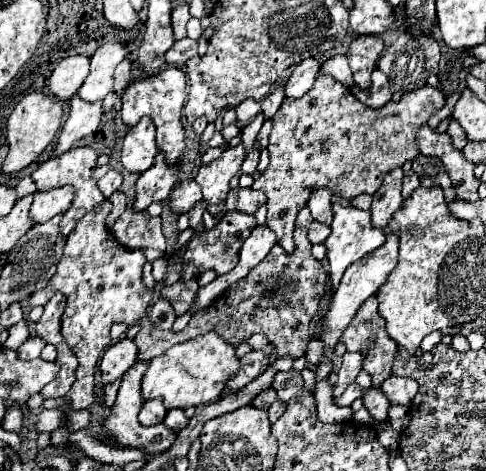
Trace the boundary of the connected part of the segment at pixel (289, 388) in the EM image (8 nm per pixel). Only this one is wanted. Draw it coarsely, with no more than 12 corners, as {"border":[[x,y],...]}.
{"border":[[276,373],[272,387],[288,403],[304,387],[302,375]]}

